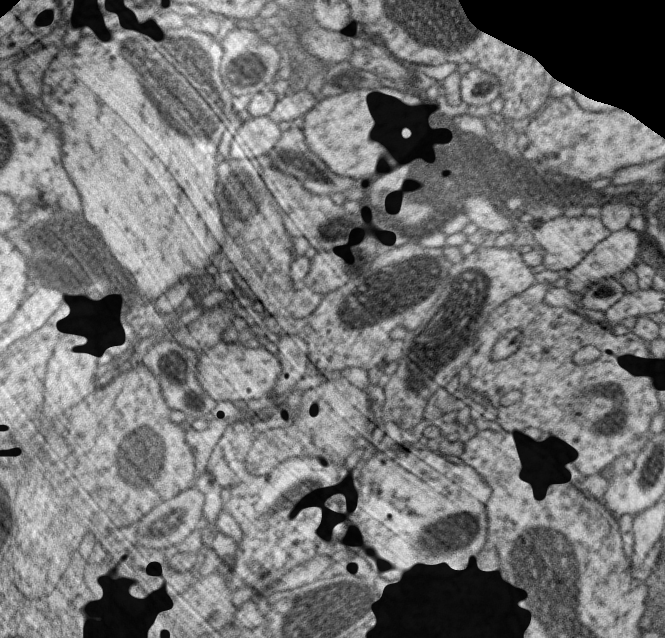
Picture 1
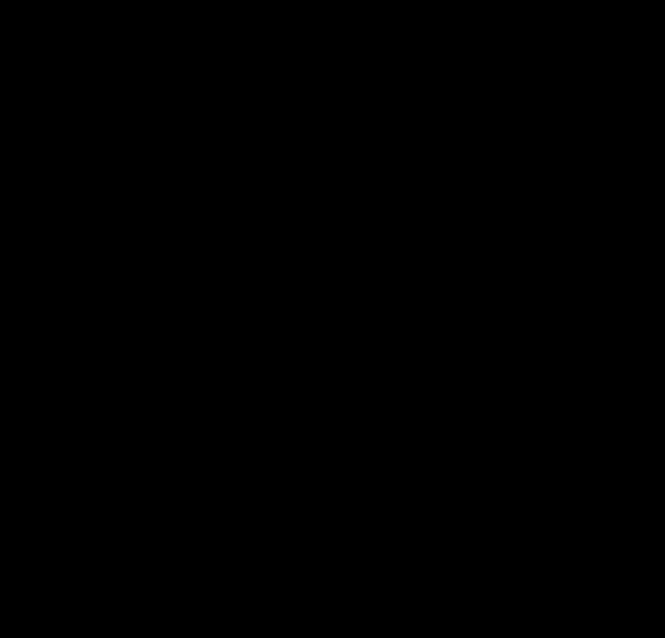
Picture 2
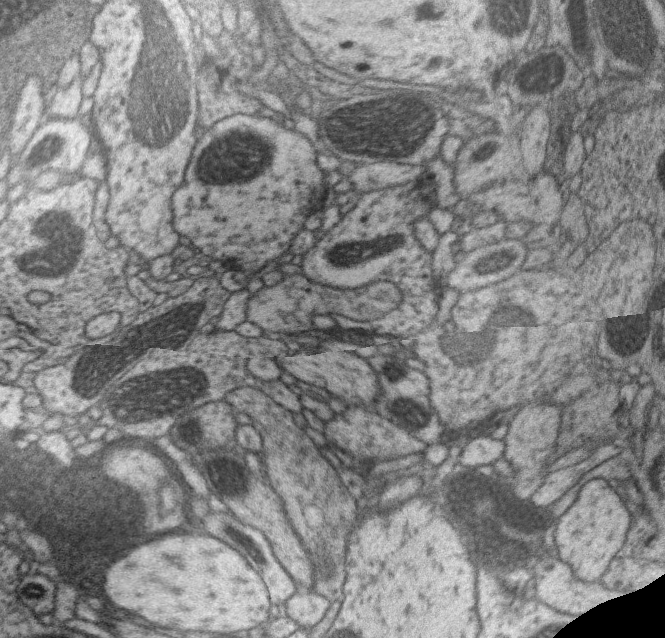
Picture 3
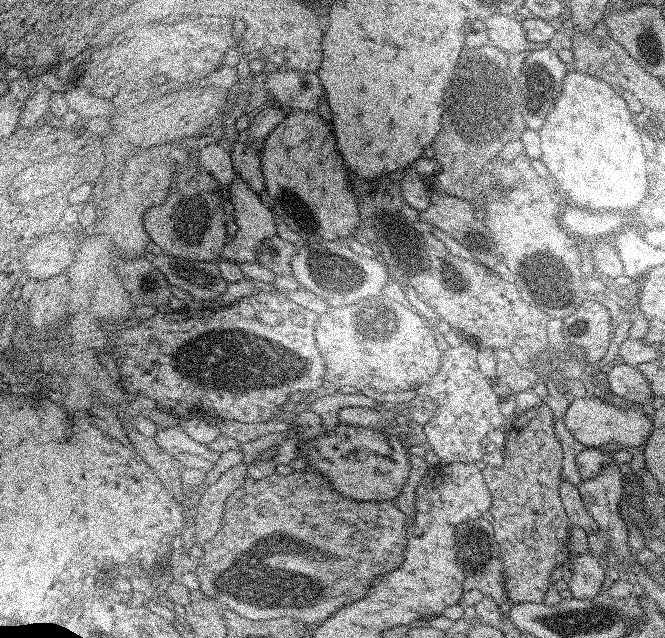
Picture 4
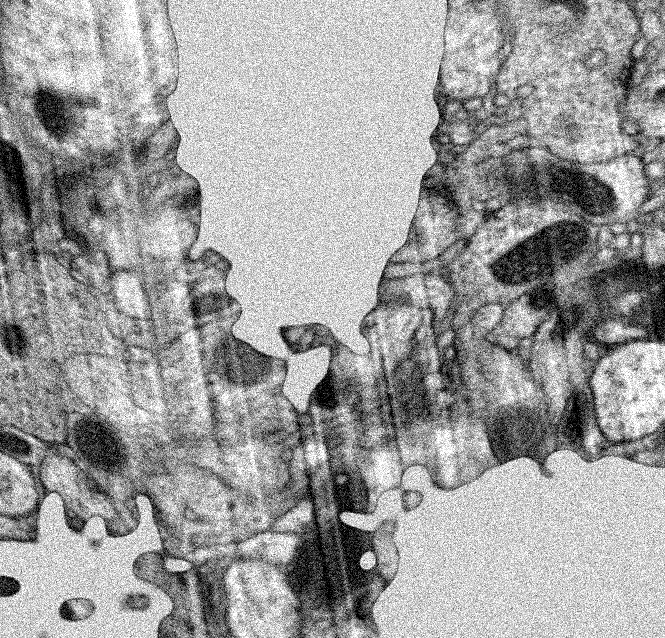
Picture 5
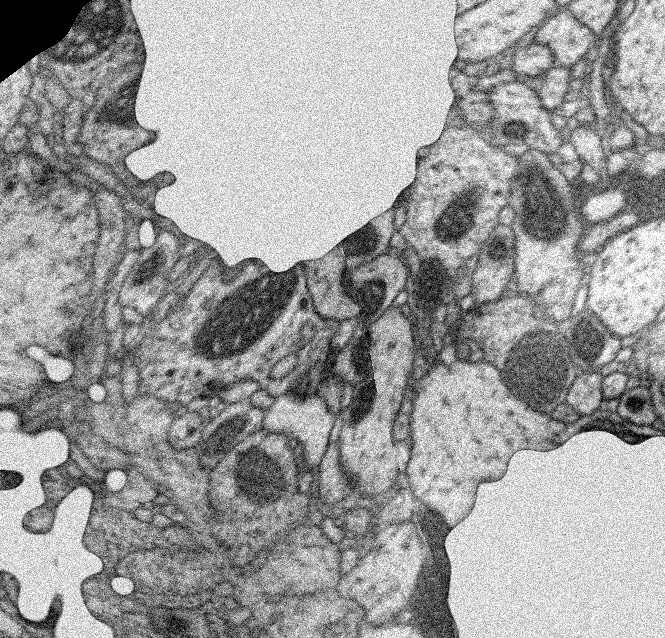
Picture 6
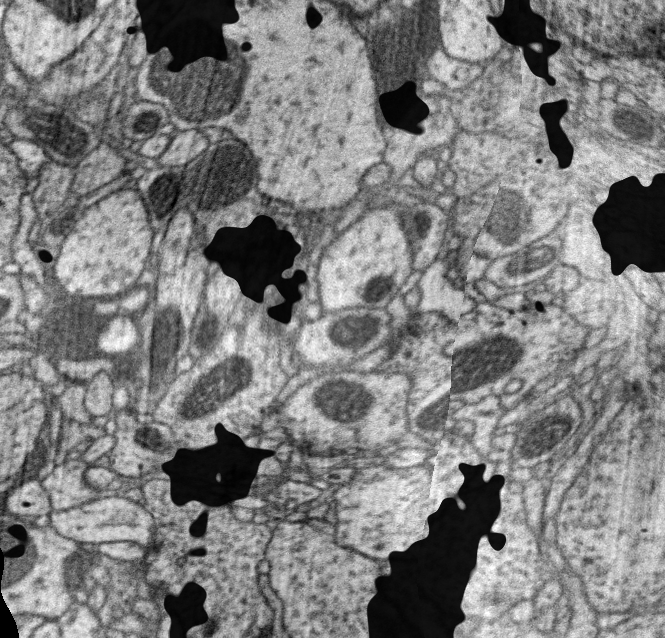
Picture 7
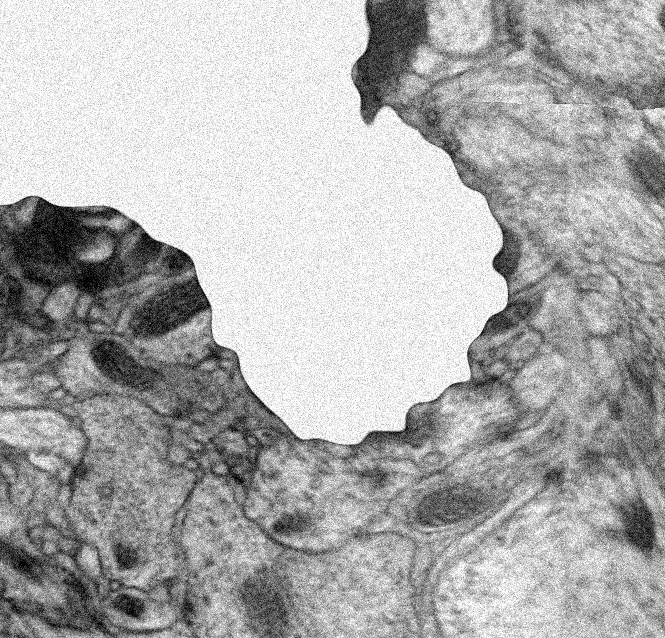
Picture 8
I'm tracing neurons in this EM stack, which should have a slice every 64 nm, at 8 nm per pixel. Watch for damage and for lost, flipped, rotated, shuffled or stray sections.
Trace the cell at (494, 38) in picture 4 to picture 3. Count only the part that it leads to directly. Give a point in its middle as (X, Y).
(306, 610)

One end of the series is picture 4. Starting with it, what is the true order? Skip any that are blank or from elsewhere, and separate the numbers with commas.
4, 6, 7, 8, 5, 1, 3

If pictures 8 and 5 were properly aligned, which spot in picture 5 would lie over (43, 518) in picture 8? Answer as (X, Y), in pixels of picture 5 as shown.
(661, 17)

